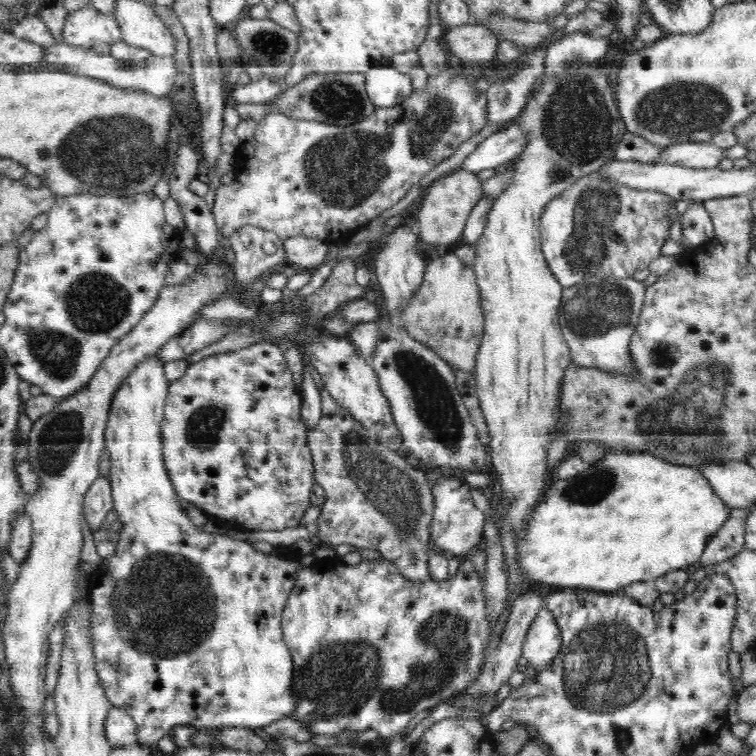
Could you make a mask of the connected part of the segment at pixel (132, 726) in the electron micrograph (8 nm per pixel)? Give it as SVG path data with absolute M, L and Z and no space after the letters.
M113 706L105 722L105 735L112 748L137 742L136 721L126 710Z

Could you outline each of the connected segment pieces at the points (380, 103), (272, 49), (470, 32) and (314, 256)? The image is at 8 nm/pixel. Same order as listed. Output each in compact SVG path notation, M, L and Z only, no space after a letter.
M390 63L364 73L364 86L368 97L378 108L399 105L415 91L409 75L400 73Z
M268 19L239 20L233 33L247 63L291 65L298 51L298 34Z
M472 21L445 28L442 39L451 61L457 61L459 65L492 60L498 53L498 37L488 27Z
M295 236L283 241L286 260L300 266L302 271L318 268L326 260L329 242Z

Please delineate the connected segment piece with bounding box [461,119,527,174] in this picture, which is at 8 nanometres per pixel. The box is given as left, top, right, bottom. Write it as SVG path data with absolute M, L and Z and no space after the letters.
M512 120L502 130L485 138L464 159L461 168L478 174L482 170L503 169L517 158L527 143L527 134L523 132L520 123Z

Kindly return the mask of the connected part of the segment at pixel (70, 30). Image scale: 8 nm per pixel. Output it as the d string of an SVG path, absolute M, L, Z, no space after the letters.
M88 5L70 12L62 28L62 40L84 49L122 40L120 27L111 13L104 14Z

